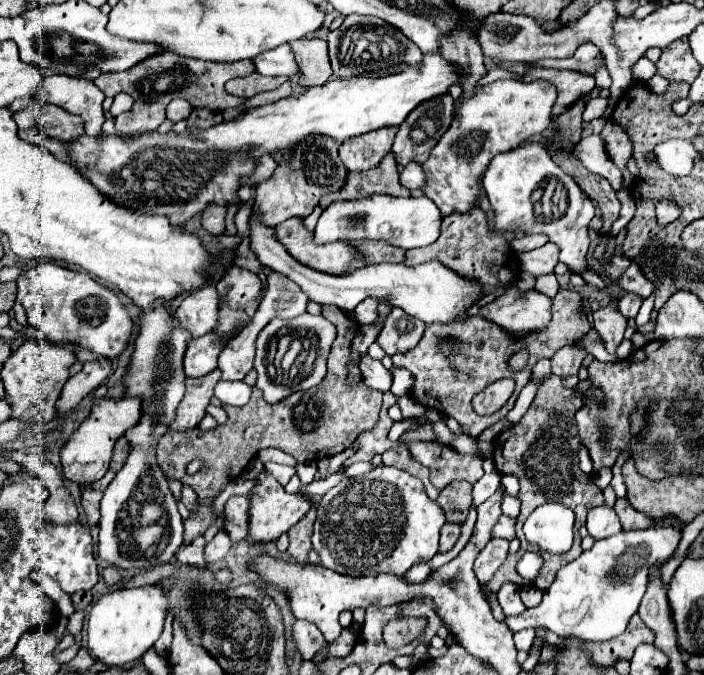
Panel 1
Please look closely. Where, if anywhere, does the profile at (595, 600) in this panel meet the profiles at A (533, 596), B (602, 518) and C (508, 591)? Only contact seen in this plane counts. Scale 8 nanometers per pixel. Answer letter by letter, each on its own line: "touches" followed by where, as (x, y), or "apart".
A: touches (539, 604)
B: touches (610, 536)
C: touches (516, 614)

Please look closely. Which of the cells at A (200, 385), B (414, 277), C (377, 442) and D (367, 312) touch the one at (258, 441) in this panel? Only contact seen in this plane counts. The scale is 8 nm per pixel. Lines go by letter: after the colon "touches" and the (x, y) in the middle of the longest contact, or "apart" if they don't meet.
A: touches (182, 431)
B: touches (338, 308)
C: touches (378, 419)
D: touches (356, 319)

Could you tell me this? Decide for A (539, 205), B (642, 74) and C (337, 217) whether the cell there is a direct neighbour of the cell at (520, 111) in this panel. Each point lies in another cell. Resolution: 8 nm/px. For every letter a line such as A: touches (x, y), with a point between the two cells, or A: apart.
A: touches (499, 154)
B: apart
C: touches (433, 202)

